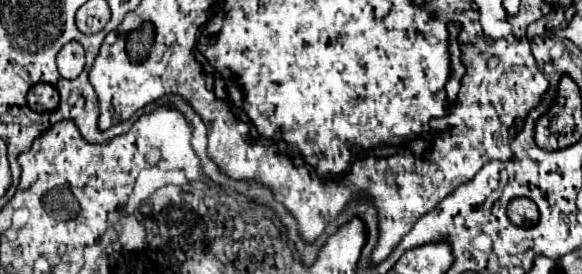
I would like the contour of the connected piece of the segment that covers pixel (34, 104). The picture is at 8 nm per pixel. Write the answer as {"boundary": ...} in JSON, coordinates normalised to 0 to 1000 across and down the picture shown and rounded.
{"boundary":[[[67,303],[60,318],[53,318],[50,347],[46,347],[46,383],[57,405],[91,405],[101,383],[101,339],[91,310],[81,303]]]}

